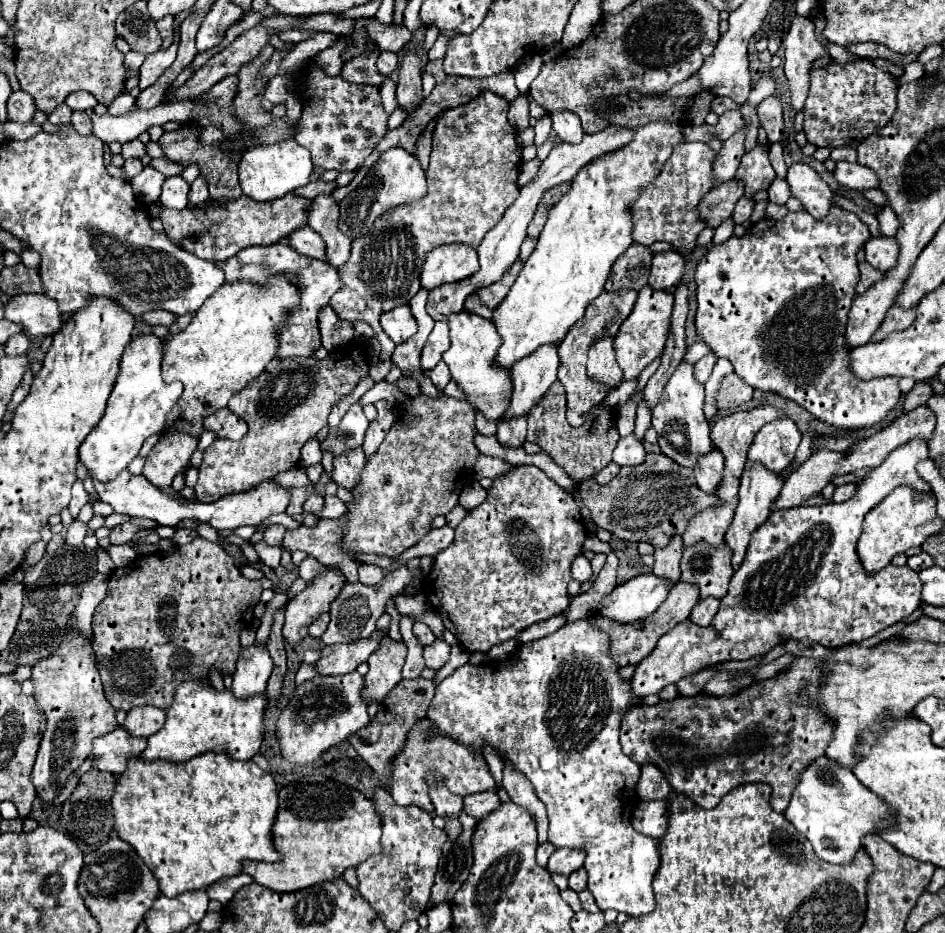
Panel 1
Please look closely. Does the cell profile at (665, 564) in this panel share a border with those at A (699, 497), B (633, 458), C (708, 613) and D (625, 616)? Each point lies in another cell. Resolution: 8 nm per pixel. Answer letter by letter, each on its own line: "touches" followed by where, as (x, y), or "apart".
A: touches (668, 541)
B: apart
C: apart
D: touches (662, 577)

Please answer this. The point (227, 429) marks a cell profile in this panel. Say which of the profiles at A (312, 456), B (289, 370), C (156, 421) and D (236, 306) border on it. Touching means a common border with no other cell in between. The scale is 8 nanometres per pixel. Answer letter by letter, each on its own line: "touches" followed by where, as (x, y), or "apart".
A: apart
B: touches (241, 419)
C: apart
D: touches (211, 414)

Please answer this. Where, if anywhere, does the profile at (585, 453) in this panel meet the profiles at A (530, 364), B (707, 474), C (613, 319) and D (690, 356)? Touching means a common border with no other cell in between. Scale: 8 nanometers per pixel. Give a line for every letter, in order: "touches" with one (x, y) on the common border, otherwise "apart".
A: touches (542, 397)
B: apart
C: touches (566, 407)
D: apart

